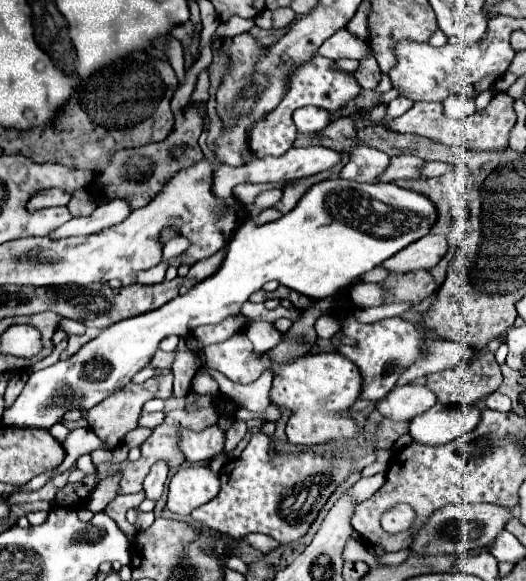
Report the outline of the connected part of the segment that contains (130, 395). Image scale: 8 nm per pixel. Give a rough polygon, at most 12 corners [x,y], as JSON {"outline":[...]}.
{"outline":[[172,374],[130,382],[84,412],[110,448],[136,428],[144,402],[172,394]]}

